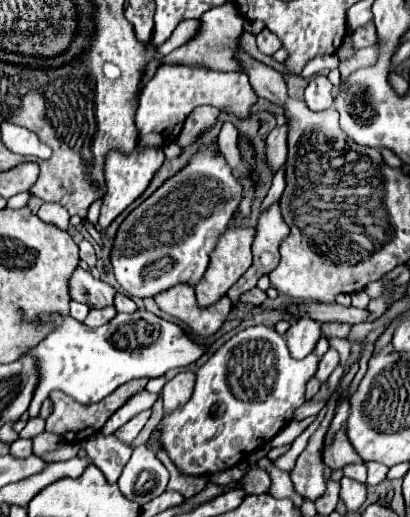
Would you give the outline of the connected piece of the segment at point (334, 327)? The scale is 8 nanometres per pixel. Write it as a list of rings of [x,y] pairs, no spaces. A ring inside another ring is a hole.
[[[329,322],[329,324],[323,324],[323,332],[325,332],[327,336],[331,336],[331,338],[341,338],[341,340],[347,340],[349,330],[351,330],[351,326],[341,324],[341,322]]]

